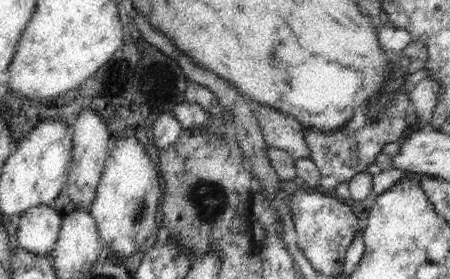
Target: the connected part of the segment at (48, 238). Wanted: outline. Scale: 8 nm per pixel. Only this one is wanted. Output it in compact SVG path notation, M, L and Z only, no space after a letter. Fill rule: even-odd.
M40 205L28 208L17 217L18 248L26 249L32 254L44 256L51 254L60 226L62 226L63 214L54 210L52 206Z

